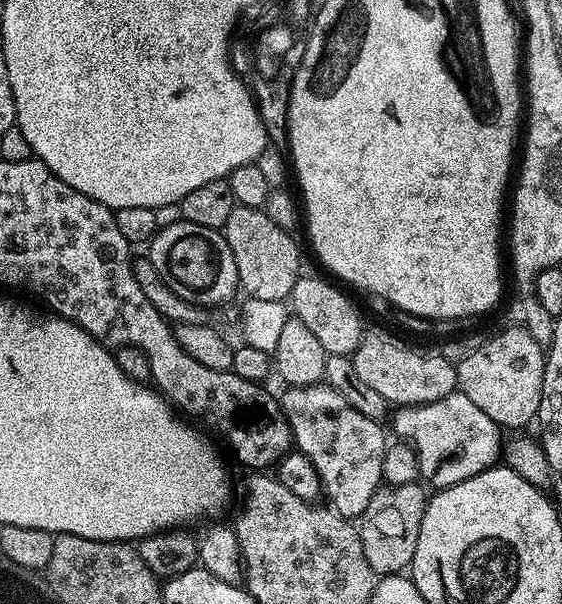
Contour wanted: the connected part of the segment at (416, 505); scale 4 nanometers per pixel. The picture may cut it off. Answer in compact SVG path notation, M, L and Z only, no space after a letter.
M418 483L379 487L376 495L372 495L372 503L368 503L368 507L362 512L358 534L364 543L368 567L372 567L378 577L393 577L409 570L416 551L416 539L420 539L420 523L426 510L428 493L425 491L427 492Z

